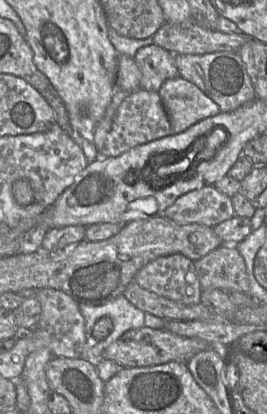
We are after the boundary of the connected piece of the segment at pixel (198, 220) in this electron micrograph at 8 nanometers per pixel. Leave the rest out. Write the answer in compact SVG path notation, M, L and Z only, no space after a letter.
M214 185L180 196L163 212L164 217L179 224L207 227L214 227L234 215L231 197L220 192Z

